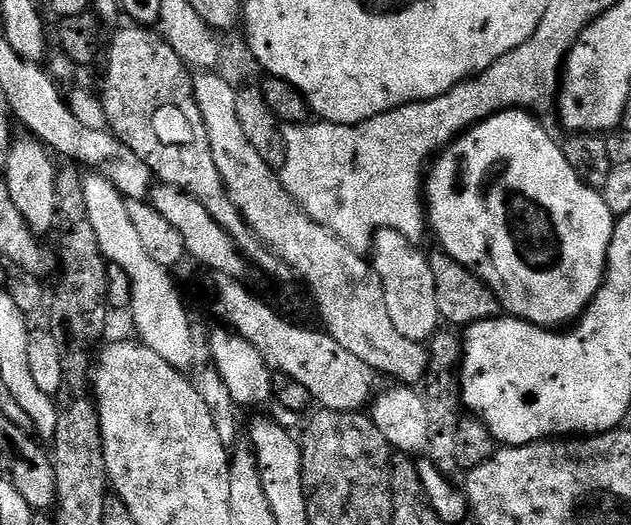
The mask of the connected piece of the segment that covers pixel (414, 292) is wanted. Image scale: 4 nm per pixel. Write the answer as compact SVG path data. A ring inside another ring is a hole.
M378 231L373 237L371 262L373 272L383 285L383 297L387 297L387 313L391 313L391 325L407 341L428 344L439 331L443 320L435 301L435 277L431 273L426 252L417 251L409 239L394 231Z

